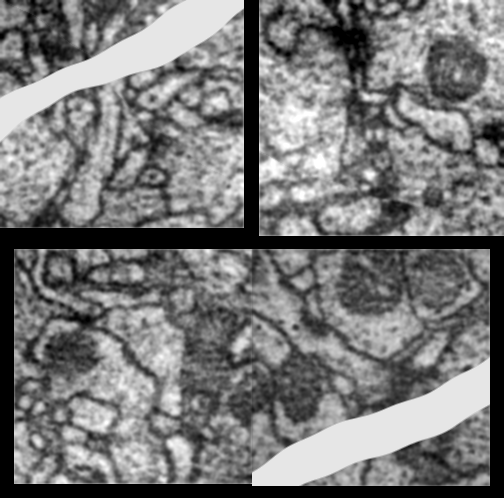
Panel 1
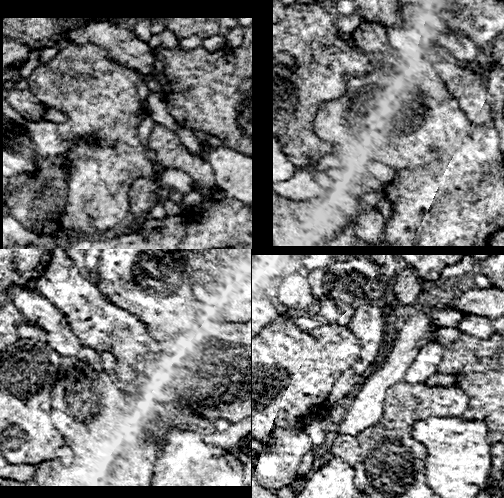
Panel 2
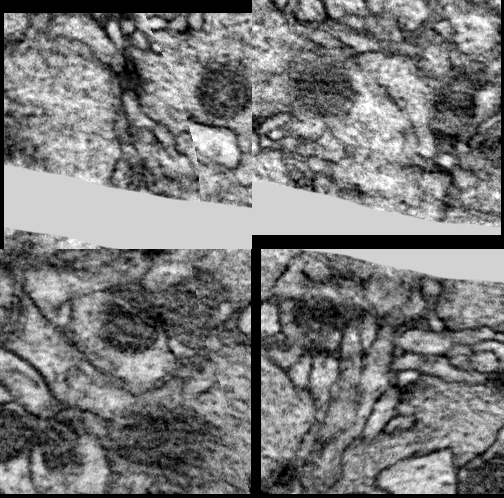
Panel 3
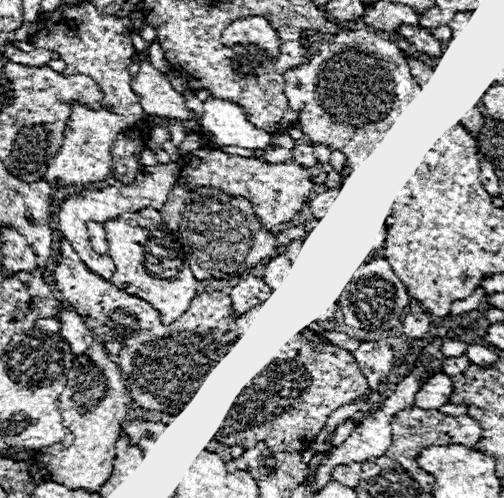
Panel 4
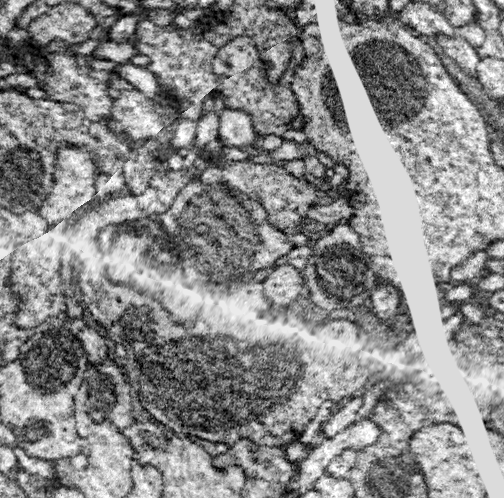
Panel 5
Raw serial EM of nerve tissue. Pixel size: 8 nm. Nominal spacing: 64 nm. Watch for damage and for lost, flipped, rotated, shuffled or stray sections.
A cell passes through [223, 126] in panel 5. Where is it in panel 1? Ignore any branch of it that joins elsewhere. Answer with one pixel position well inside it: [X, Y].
[451, 129]

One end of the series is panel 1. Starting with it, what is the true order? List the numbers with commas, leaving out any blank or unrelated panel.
1, 3, 2, 4, 5

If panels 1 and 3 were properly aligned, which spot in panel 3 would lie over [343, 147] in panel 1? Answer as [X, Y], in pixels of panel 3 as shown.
[115, 166]

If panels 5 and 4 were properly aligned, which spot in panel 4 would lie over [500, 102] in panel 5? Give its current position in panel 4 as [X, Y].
[502, 132]

